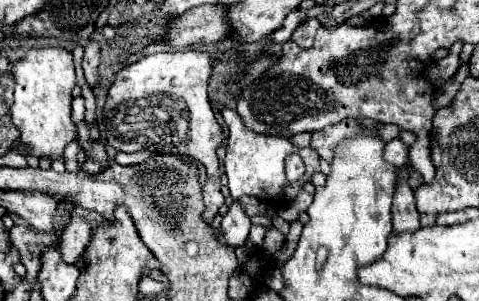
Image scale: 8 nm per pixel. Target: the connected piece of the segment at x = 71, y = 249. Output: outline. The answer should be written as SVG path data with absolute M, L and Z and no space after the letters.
M72 217L60 237L62 261L68 265L74 265L78 261L78 257L84 253L88 241L90 241L90 235L92 235L90 223L82 217Z

